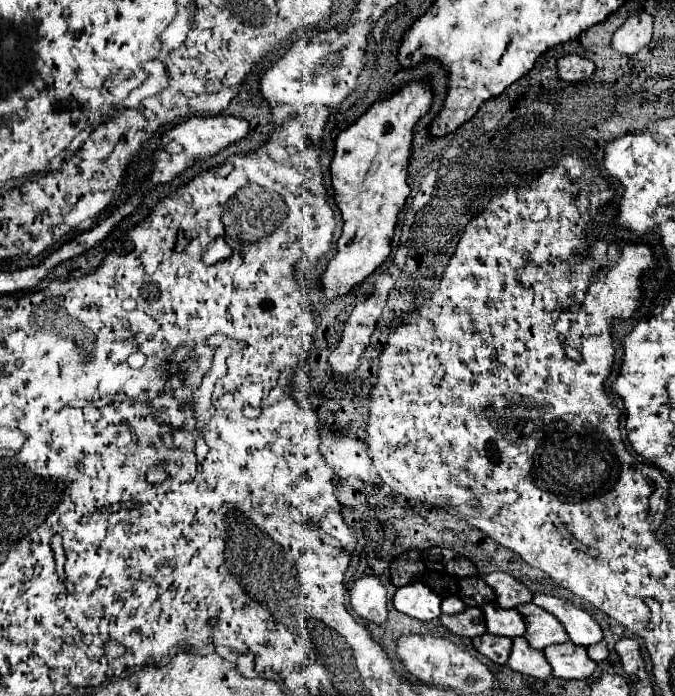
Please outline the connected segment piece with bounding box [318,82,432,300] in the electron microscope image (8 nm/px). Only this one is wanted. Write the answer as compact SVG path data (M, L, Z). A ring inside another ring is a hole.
M428 82L404 86L392 98L372 104L364 116L338 134L330 164L330 178L334 202L342 212L344 226L338 240L338 252L318 280L326 300L346 296L388 258L396 216L410 194L406 170L412 154L412 128L416 120L430 110L430 102L432 92ZM386 124L390 126L390 132L384 132Z

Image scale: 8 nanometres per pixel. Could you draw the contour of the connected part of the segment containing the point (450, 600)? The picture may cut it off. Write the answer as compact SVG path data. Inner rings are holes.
M448 596L446 600L442 600L442 612L444 614L458 614L464 610L464 602L458 596Z

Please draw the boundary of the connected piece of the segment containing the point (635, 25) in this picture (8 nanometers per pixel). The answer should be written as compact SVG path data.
M630 14L628 20L616 30L612 38L612 48L620 54L632 56L640 48L648 46L652 38L652 16L650 14Z

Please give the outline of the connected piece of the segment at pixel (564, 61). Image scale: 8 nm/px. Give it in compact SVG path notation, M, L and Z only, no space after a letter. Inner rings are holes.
M566 54L558 60L558 74L566 82L580 82L588 80L594 72L594 62L578 56L578 54Z

